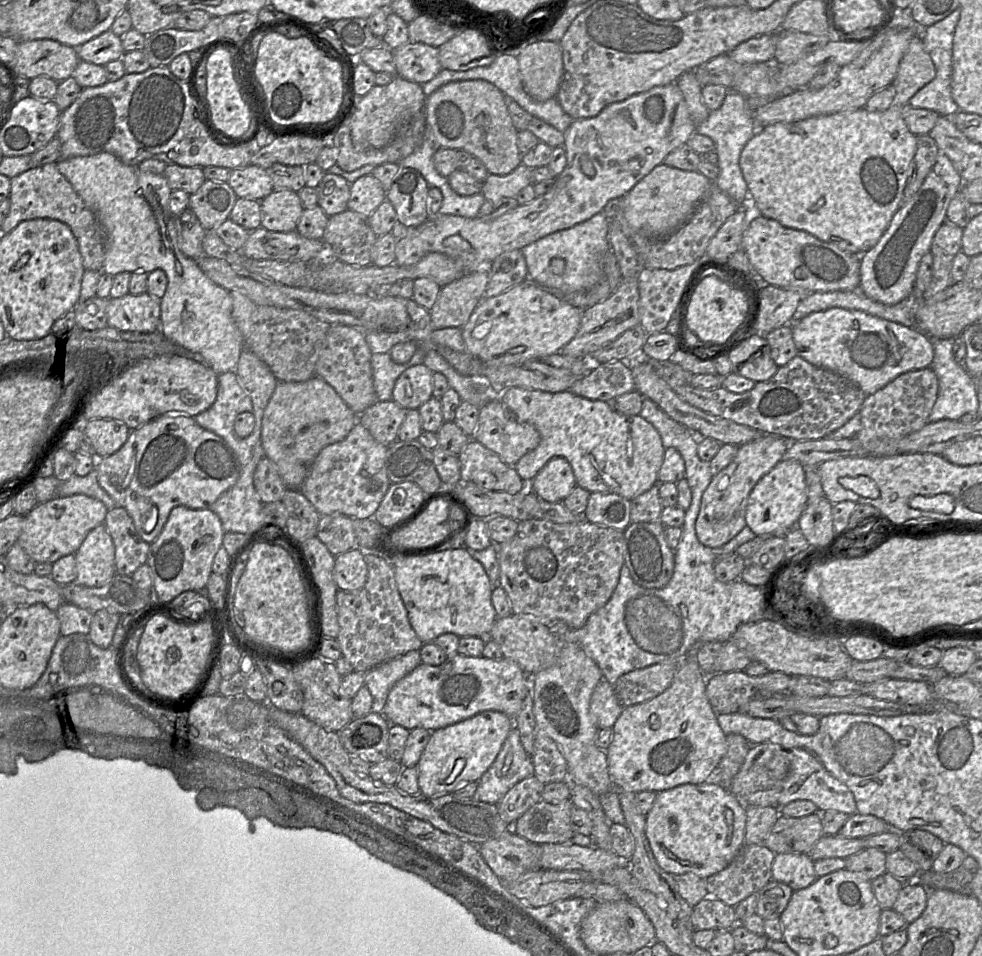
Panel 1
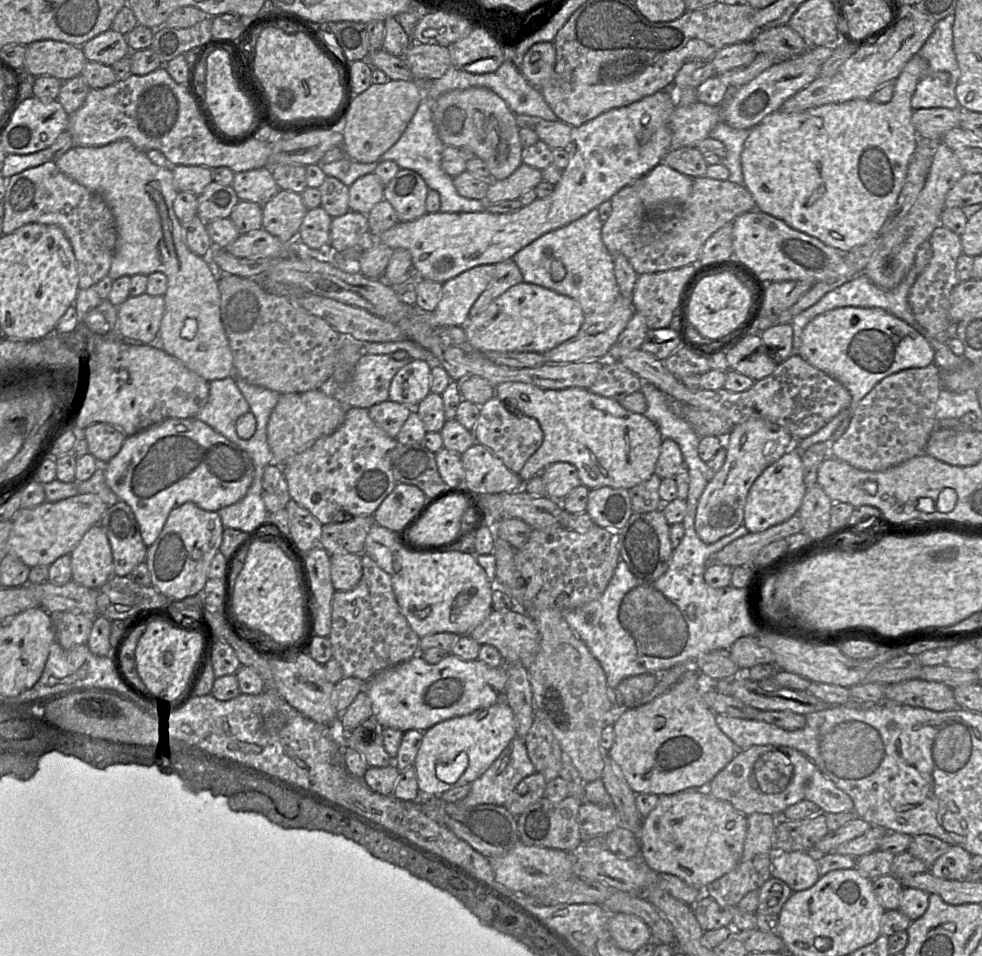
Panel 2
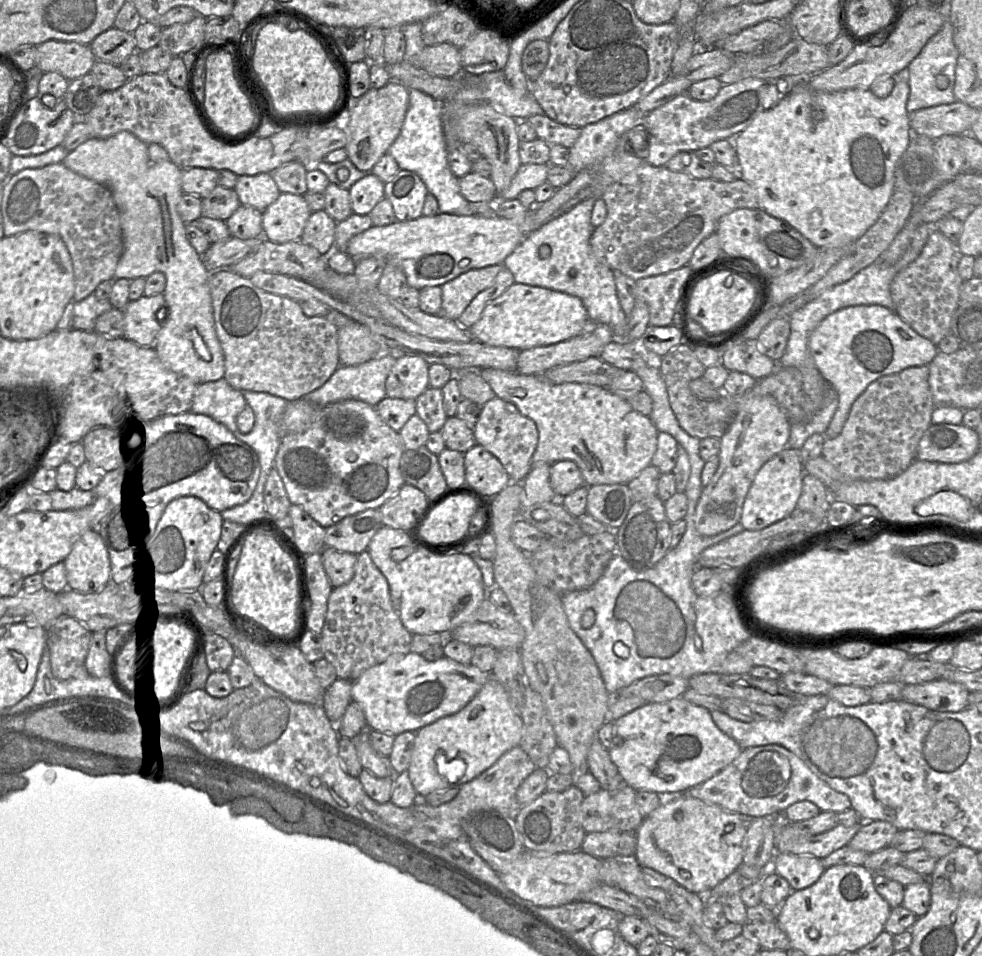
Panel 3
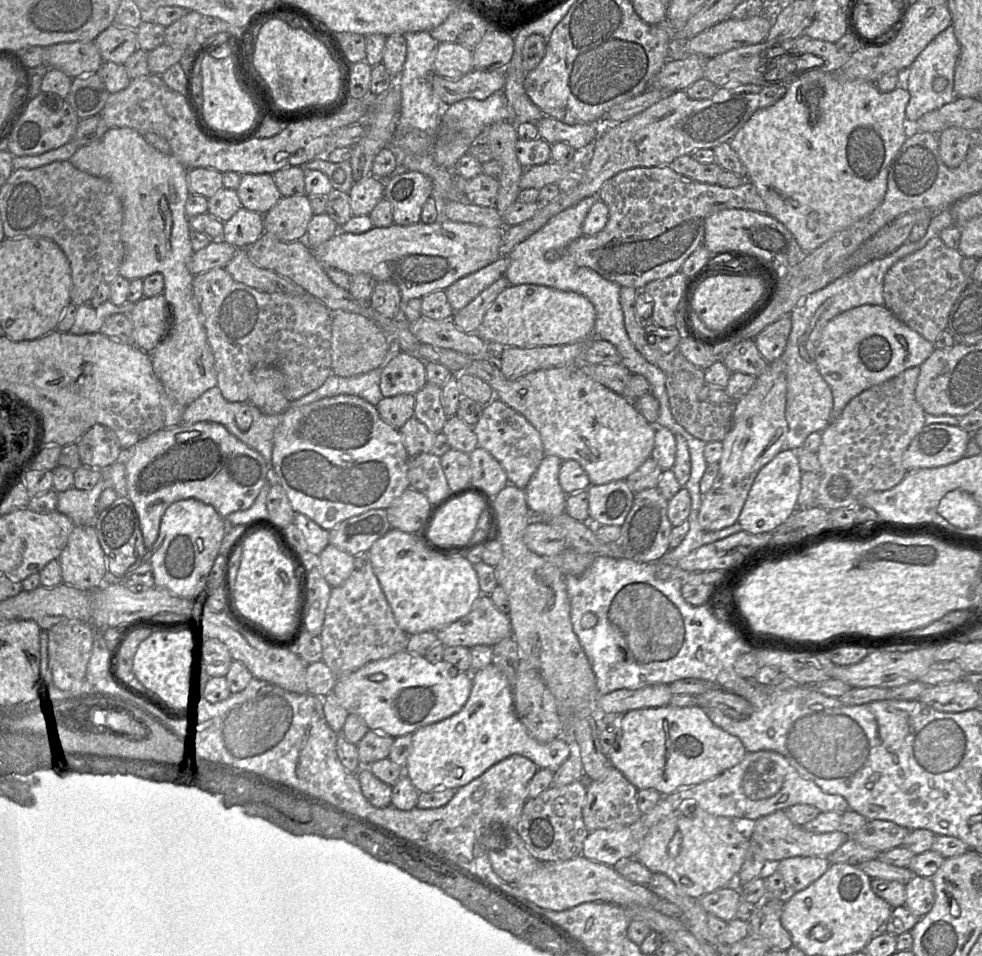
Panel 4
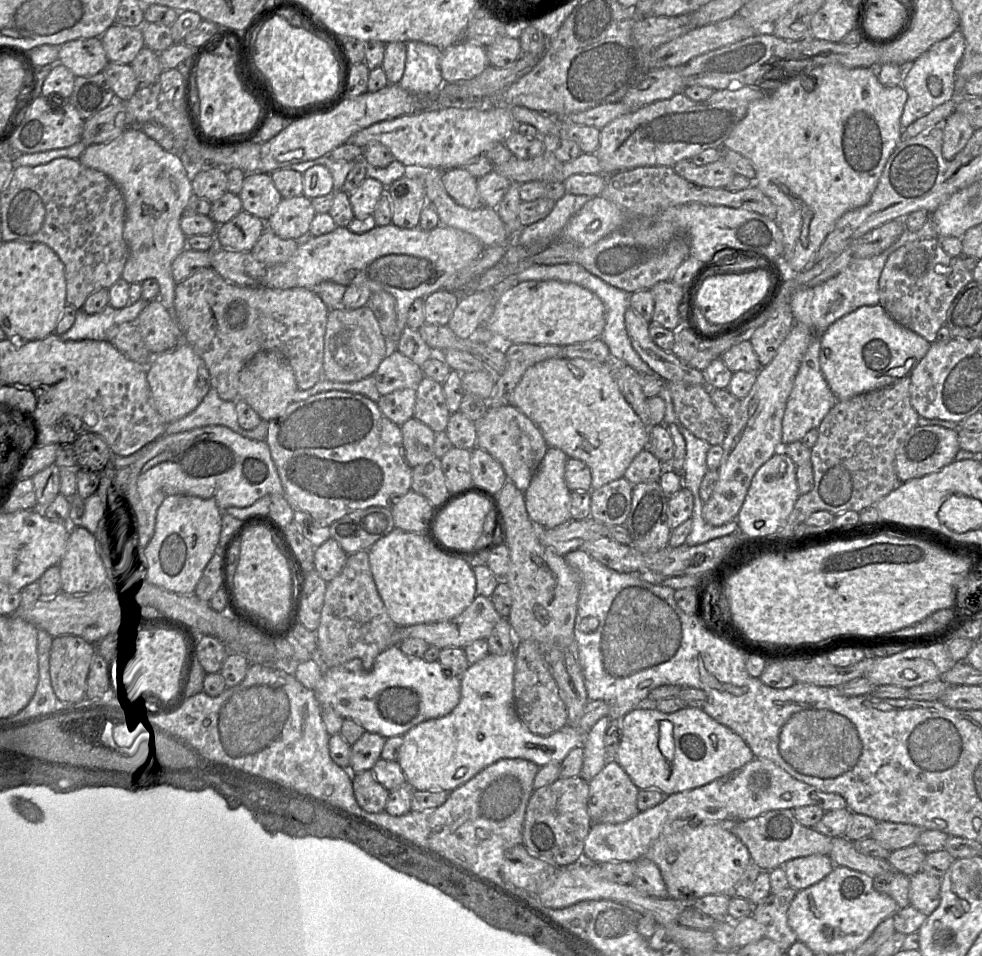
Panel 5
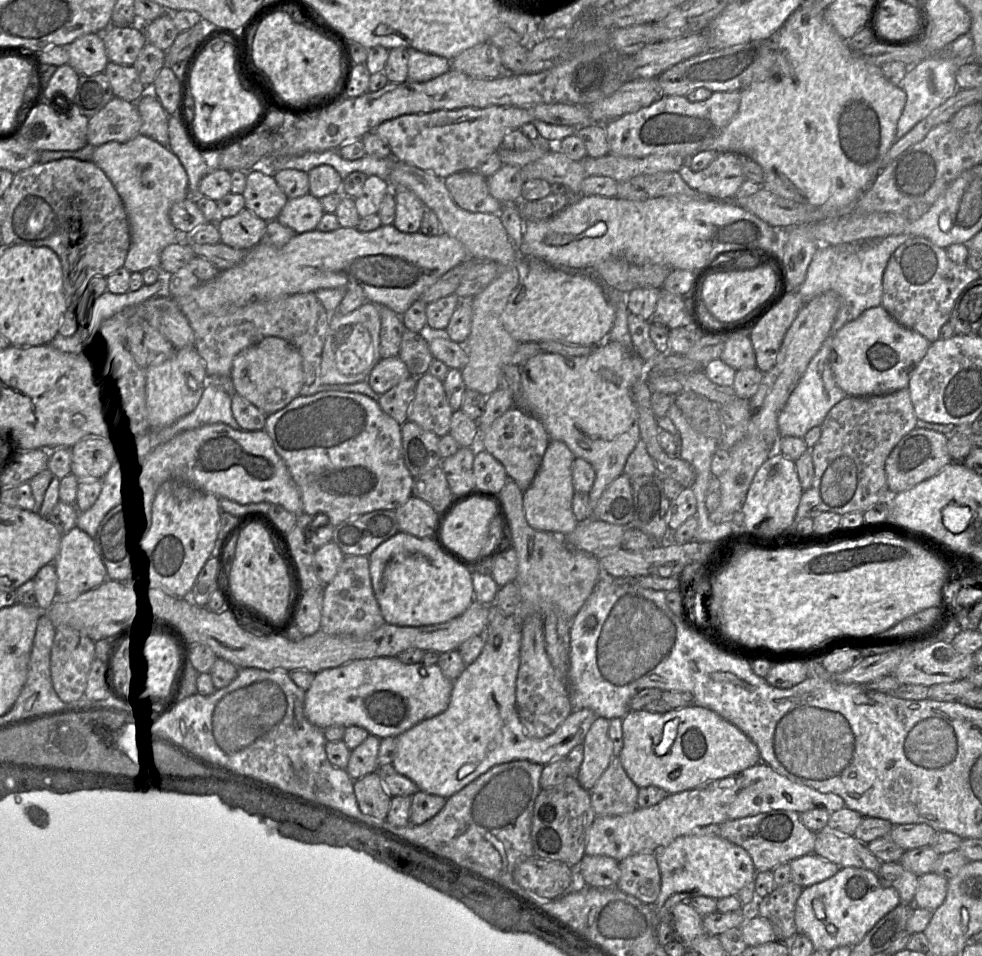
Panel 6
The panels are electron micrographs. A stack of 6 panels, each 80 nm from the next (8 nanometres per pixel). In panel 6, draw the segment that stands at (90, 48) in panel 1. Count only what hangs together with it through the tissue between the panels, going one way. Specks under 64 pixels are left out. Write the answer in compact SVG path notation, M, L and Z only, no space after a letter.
M110 23L110 26L102 33L93 34L102 34L109 62L123 66L133 66L140 51L147 44L147 38L143 30L144 25L145 24L133 24L131 26L118 27Z

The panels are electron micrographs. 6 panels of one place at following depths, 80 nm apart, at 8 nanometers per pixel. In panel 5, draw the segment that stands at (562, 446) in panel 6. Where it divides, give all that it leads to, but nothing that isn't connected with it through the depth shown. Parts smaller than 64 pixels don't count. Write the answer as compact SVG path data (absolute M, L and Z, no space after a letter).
M549 447L529 487L524 492L528 516L539 529L552 529L572 520L572 492L568 489L564 479L565 466L568 458L569 457L562 450Z

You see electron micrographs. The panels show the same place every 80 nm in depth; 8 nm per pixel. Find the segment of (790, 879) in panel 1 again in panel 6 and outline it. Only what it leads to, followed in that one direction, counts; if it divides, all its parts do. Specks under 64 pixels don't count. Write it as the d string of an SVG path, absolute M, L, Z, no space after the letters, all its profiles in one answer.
M814 853L789 862L791 881L806 888L834 876L841 867Z

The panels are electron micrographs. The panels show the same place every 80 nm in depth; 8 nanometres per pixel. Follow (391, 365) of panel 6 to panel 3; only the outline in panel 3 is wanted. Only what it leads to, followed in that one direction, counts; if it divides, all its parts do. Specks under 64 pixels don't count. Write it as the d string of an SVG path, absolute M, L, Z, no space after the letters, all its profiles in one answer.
M406 351L392 366L385 382L385 393L389 398L416 400L429 386L429 364Z

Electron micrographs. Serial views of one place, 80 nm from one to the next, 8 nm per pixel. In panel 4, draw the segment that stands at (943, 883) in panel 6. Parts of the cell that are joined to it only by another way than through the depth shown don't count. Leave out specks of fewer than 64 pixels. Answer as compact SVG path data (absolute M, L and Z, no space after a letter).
M914 875L906 883L905 907L920 919L928 914L935 902L935 887L930 878Z

